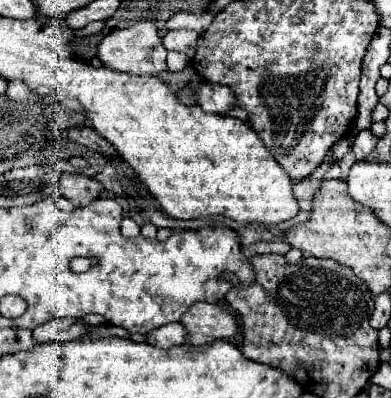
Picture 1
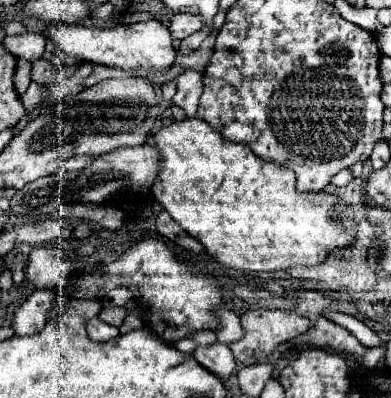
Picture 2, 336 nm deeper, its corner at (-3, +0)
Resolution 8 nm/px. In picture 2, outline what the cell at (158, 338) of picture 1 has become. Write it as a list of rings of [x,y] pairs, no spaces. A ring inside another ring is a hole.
[[[214,342],[210,346],[198,346],[192,354],[204,368],[208,368],[210,372],[218,374],[220,378],[228,378],[234,368],[236,368],[236,360],[230,352],[230,348],[222,342]]]

